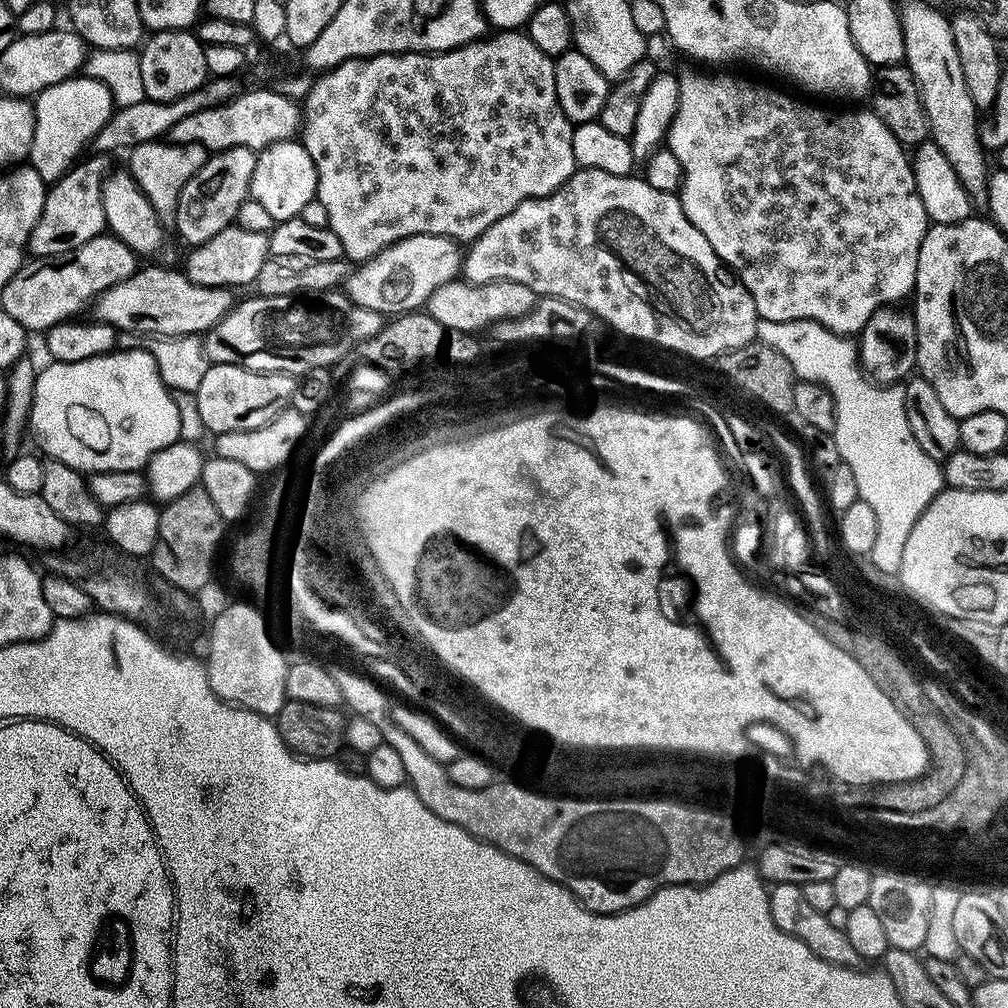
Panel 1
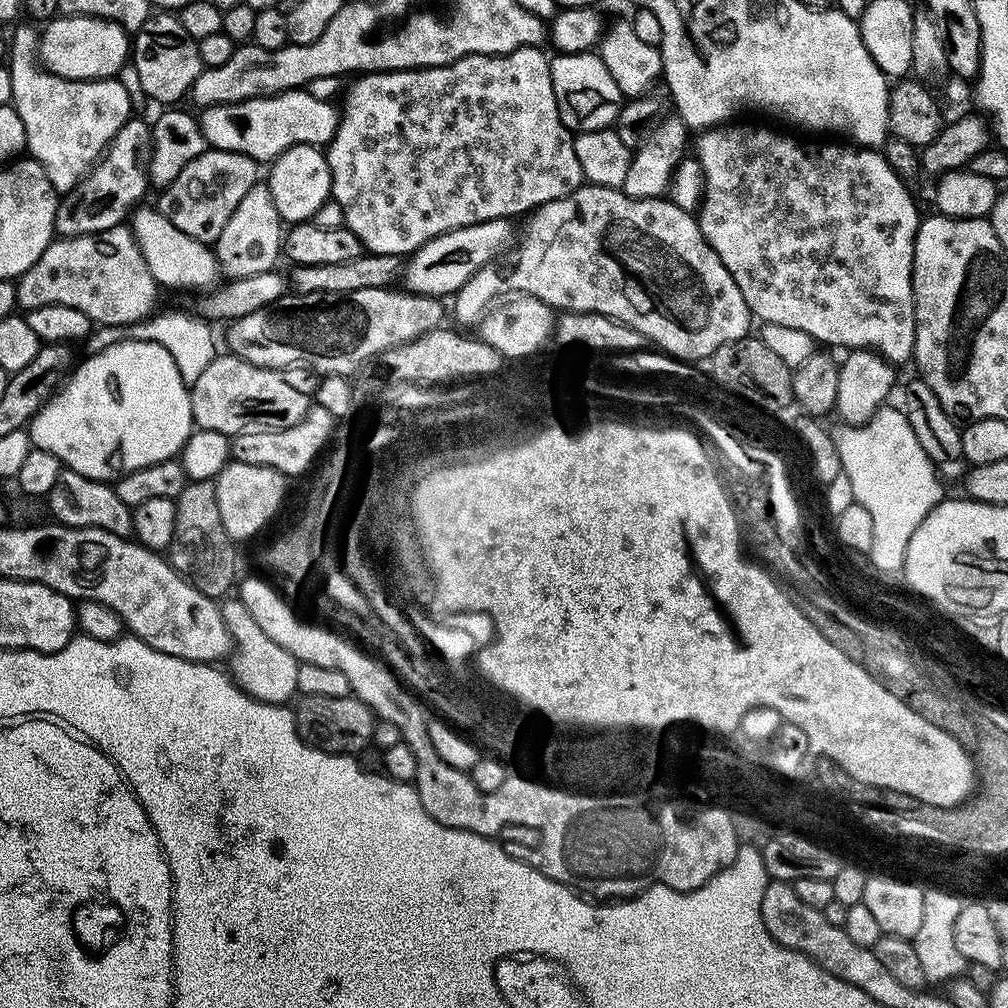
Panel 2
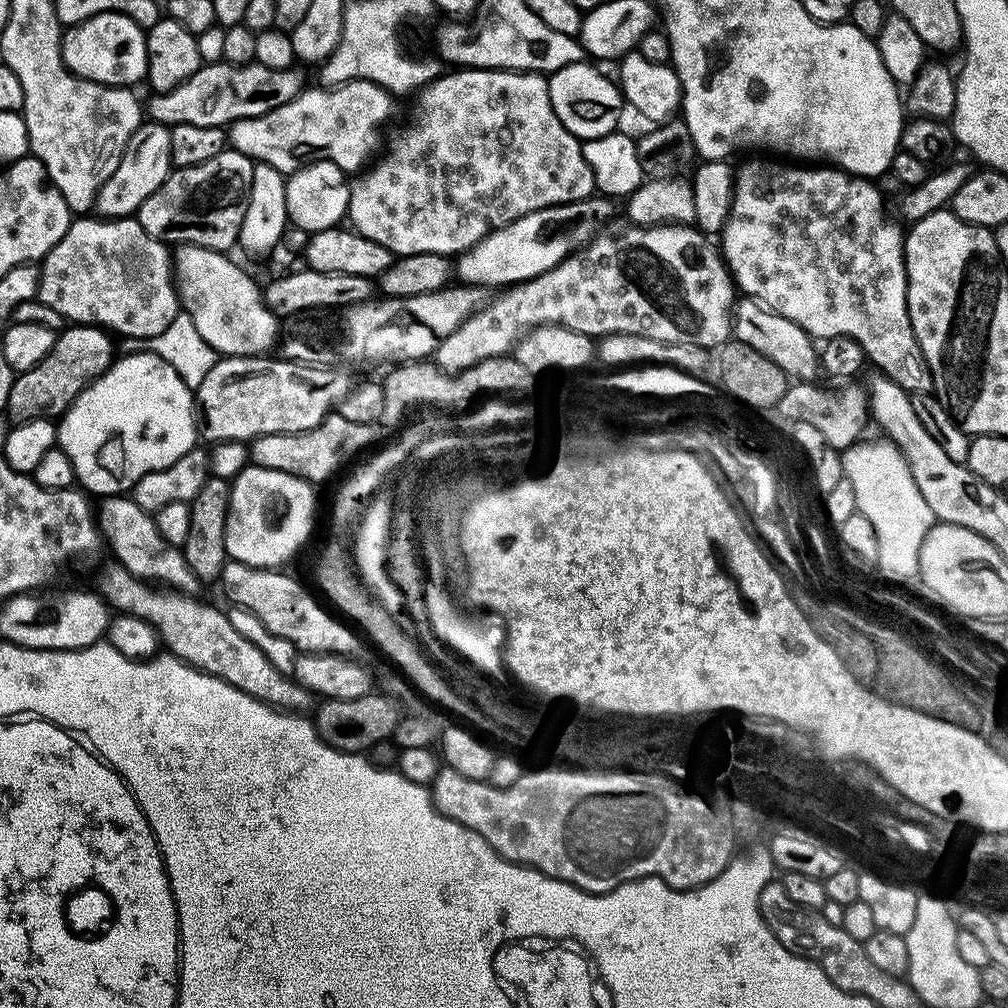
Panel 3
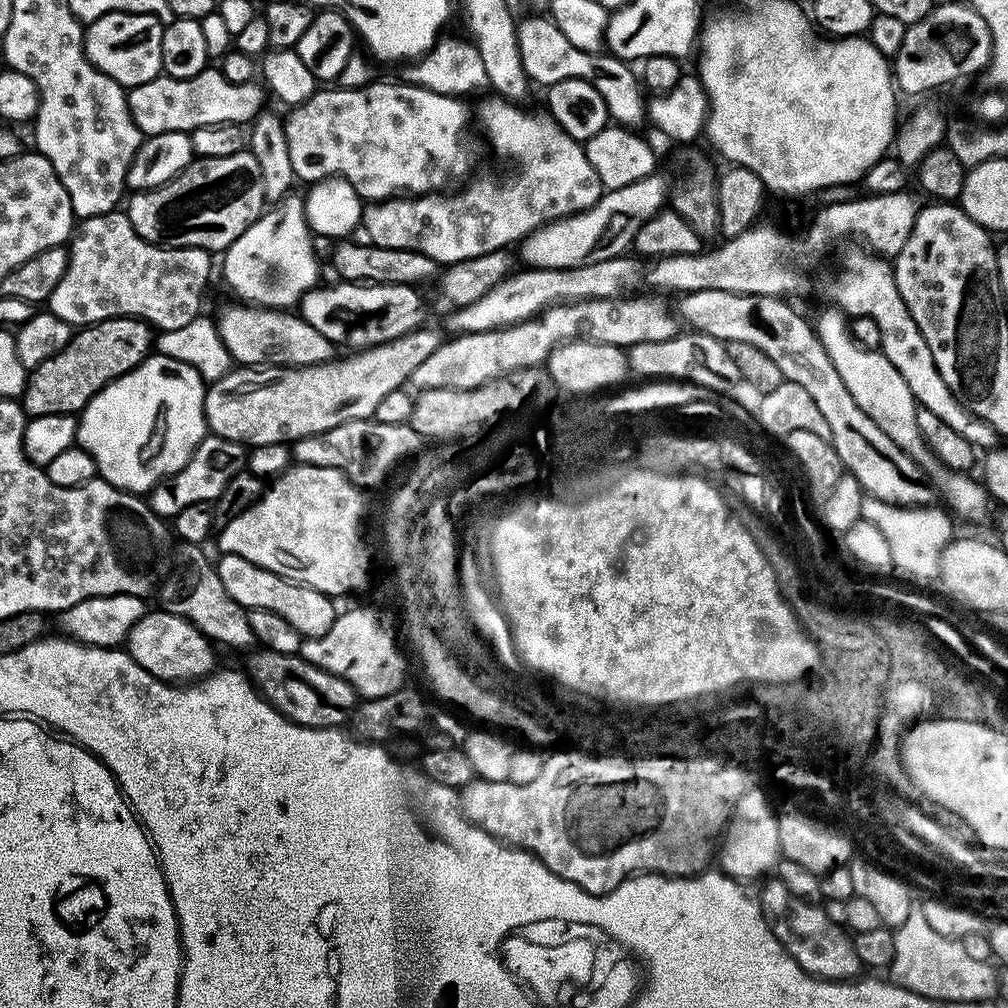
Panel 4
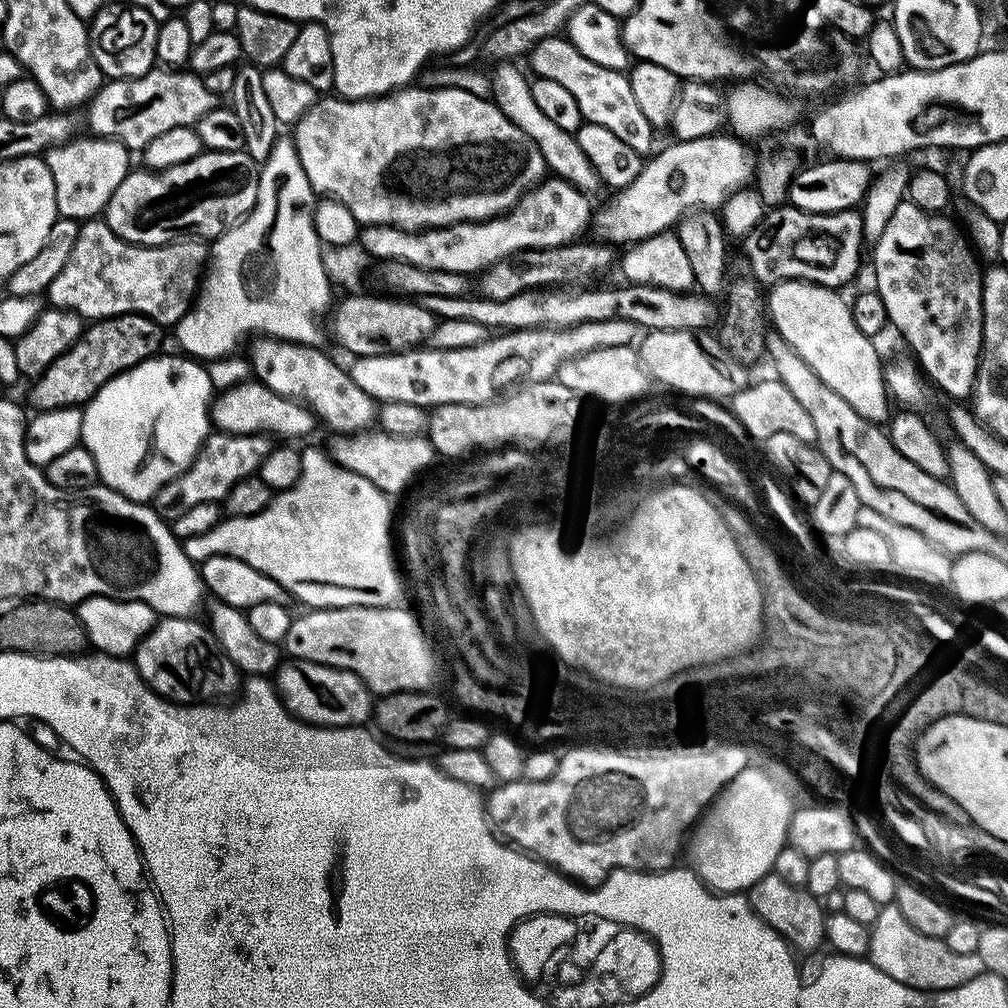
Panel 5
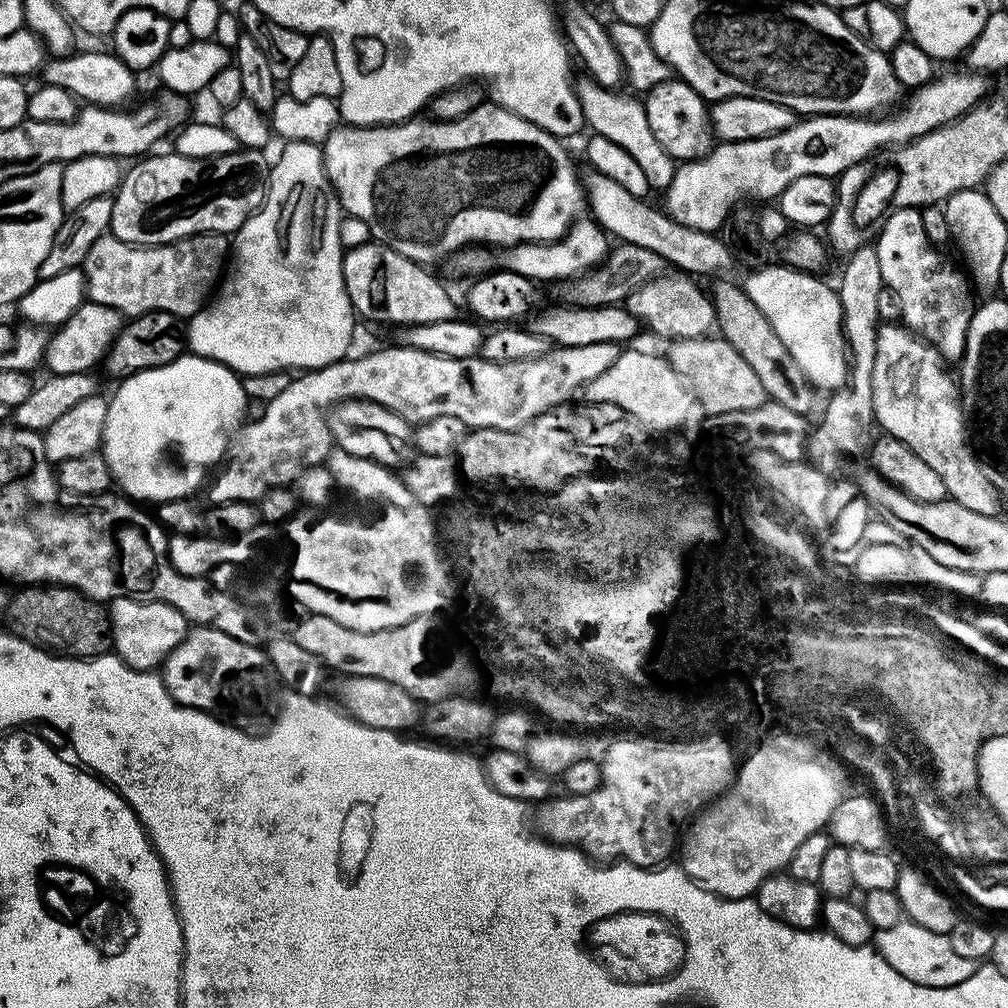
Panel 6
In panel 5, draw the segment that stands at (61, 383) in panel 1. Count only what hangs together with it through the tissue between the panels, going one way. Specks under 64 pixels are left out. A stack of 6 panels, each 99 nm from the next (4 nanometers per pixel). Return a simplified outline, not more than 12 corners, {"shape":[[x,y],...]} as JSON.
{"shape":[[157,354],[82,408],[99,483],[151,501],[210,433],[207,367]]}

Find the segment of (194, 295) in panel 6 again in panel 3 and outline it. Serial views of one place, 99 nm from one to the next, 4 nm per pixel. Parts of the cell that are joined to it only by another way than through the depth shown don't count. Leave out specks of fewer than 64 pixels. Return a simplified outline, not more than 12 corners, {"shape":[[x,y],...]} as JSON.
{"shape":[[76,218],[40,303],[147,341],[178,314],[174,260],[139,219]]}

